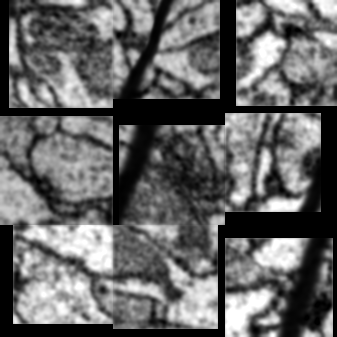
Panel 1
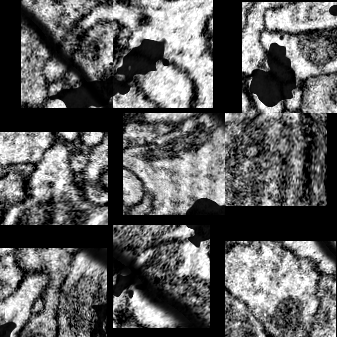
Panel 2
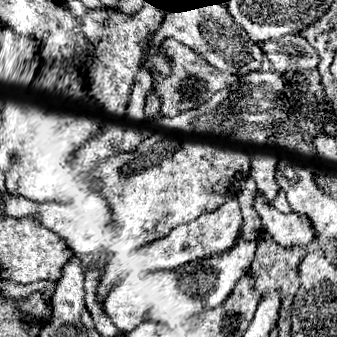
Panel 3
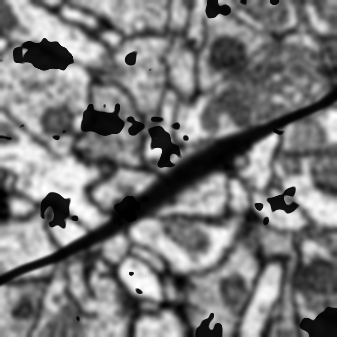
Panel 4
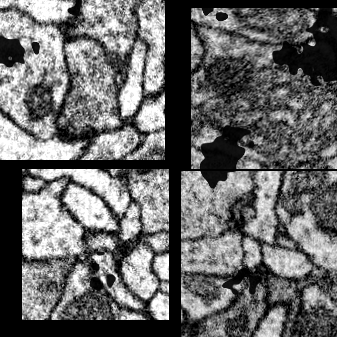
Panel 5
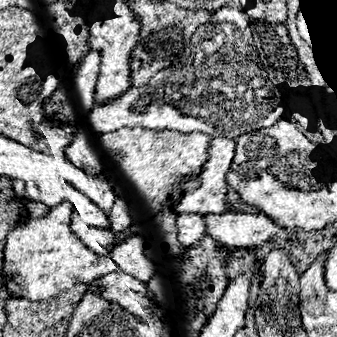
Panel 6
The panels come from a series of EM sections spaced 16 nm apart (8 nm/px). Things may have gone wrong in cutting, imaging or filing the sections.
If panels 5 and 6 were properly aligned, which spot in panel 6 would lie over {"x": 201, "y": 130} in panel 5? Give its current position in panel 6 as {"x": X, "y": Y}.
{"x": 150, "y": 108}

